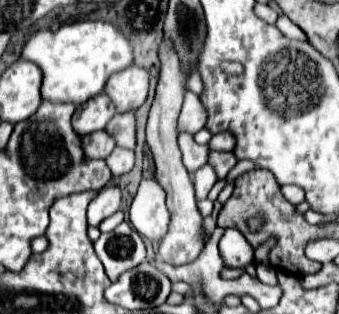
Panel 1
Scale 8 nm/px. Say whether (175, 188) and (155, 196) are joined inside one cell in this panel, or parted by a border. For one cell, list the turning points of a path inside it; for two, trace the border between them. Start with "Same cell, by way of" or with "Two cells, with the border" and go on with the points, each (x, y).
Two cells, with the border (152, 176), (165, 190), (166, 206), (170, 213), (167, 233), (164, 234), (160, 244), (156, 246)

